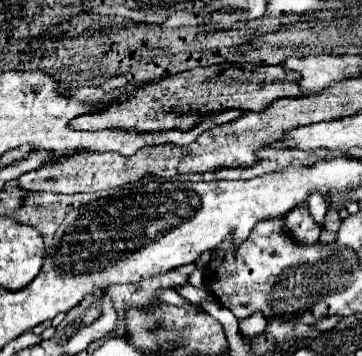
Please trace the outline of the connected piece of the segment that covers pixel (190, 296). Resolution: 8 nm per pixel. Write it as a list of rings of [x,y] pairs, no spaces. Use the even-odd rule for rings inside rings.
[[[183,285],[183,287],[177,289],[177,293],[179,293],[181,297],[185,297],[187,301],[191,301],[191,303],[201,303],[201,299],[213,301],[213,297],[211,297],[209,293],[205,293],[203,287],[201,287],[201,289],[195,289],[193,285]]]

